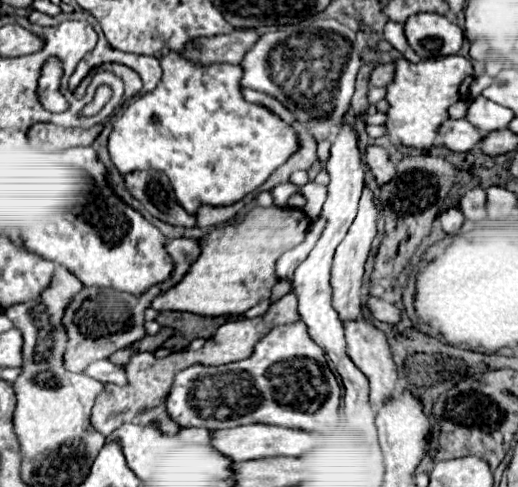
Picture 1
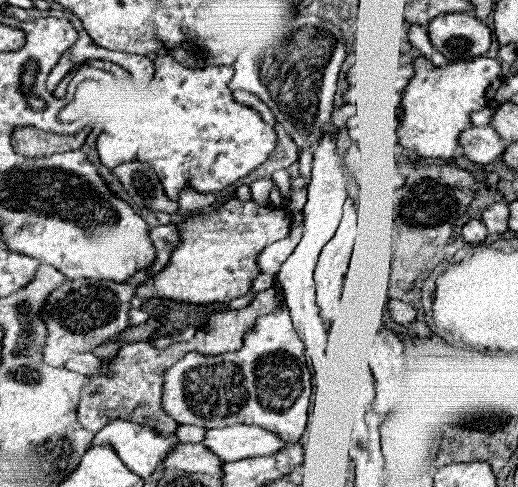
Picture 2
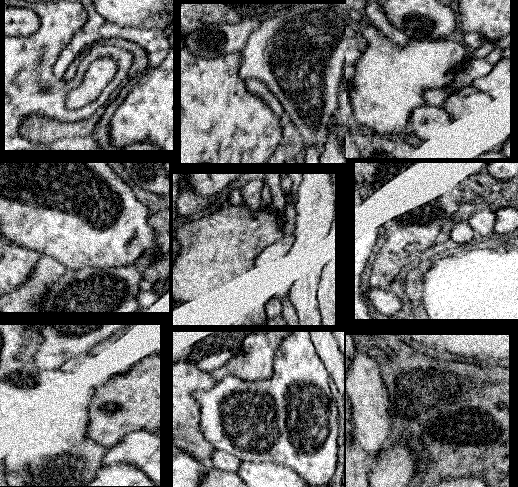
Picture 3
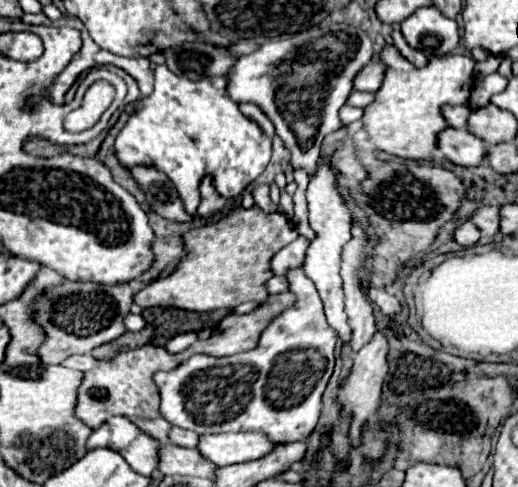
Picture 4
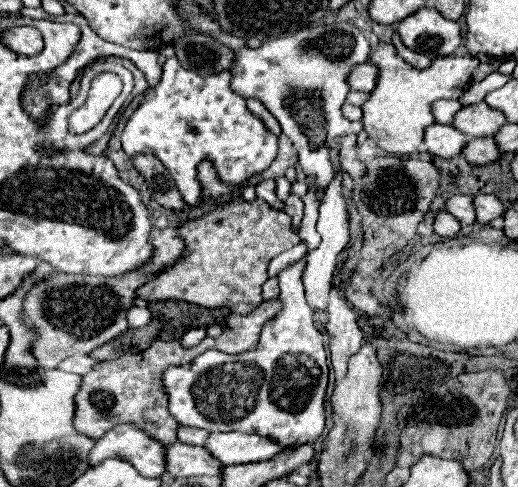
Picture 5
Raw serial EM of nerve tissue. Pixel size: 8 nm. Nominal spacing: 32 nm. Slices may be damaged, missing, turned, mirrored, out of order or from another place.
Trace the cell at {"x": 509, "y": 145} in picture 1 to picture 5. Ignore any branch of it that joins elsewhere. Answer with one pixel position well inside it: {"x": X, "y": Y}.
{"x": 480, "y": 151}

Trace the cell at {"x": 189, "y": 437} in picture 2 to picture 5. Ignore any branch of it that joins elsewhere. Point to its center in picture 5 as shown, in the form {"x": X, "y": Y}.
{"x": 186, "y": 434}

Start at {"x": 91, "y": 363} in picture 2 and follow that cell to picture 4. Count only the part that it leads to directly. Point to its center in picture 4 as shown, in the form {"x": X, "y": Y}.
{"x": 78, "y": 362}

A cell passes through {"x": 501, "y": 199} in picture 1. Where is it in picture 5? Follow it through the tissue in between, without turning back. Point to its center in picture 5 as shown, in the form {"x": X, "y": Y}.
{"x": 488, "y": 207}

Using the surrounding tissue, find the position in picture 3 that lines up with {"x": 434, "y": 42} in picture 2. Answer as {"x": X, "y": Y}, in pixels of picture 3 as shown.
{"x": 393, "y": 17}

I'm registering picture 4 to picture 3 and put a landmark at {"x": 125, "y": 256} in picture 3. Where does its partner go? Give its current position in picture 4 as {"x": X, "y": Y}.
{"x": 125, "y": 278}

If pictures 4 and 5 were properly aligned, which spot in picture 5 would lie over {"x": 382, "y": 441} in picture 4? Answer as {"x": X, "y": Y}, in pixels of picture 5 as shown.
{"x": 389, "y": 442}

